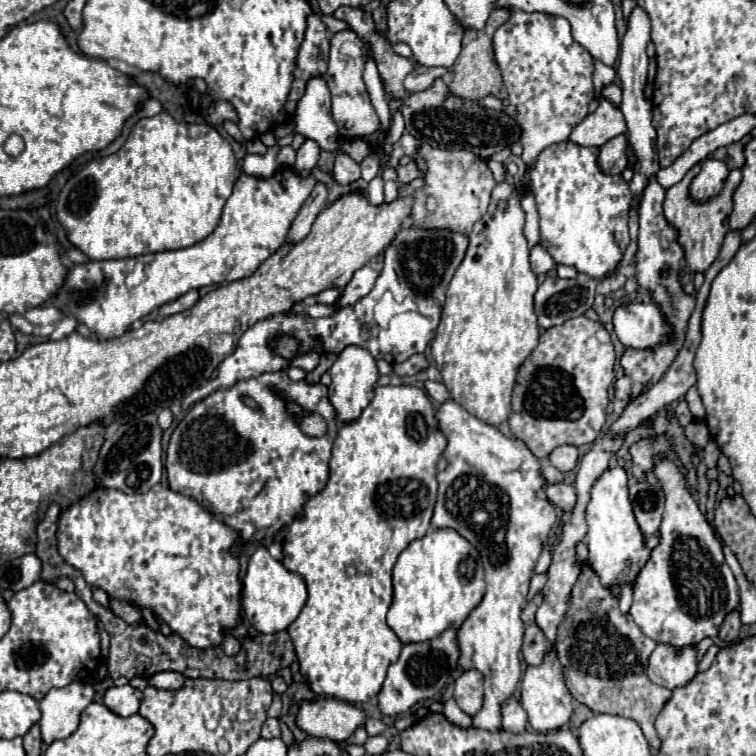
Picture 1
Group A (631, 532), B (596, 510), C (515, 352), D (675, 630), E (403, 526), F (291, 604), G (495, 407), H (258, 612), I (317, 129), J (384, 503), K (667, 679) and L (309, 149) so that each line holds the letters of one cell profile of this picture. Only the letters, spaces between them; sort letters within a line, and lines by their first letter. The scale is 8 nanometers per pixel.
A B
C G
D
E J
F H
I
K
L

